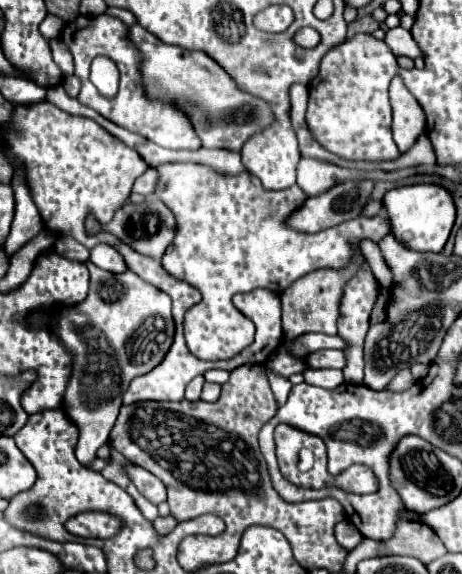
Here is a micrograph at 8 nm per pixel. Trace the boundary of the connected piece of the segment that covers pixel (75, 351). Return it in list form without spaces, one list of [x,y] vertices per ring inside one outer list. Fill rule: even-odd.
[[[125,270],[123,274],[111,274],[111,282],[109,284],[93,284],[93,288],[89,290],[87,298],[83,302],[79,302],[77,306],[67,306],[63,310],[47,310],[47,312],[31,312],[25,316],[25,320],[37,328],[47,328],[51,330],[65,346],[65,350],[69,352],[71,356],[71,362],[73,362],[73,368],[71,368],[71,376],[69,376],[69,382],[67,382],[67,388],[65,388],[65,394],[63,394],[63,410],[67,412],[67,416],[77,424],[79,428],[79,442],[77,442],[77,448],[75,448],[75,454],[77,454],[77,460],[81,464],[91,464],[95,458],[97,458],[97,450],[99,446],[103,446],[109,438],[109,430],[113,428],[113,422],[119,414],[119,406],[121,406],[121,396],[123,392],[127,390],[129,382],[135,378],[135,376],[141,376],[141,374],[147,374],[149,370],[153,370],[161,358],[165,356],[165,352],[155,352],[151,354],[149,358],[141,358],[137,360],[137,364],[133,364],[133,360],[129,360],[129,354],[127,354],[127,340],[131,338],[131,334],[149,318],[149,316],[157,316],[161,314],[163,320],[165,320],[165,330],[163,334],[167,334],[165,338],[165,344],[167,340],[171,340],[171,298],[157,290],[155,286],[151,286],[149,282],[141,280],[137,274],[133,274],[131,270]],[[63,312],[63,328],[59,328],[59,316]]]

